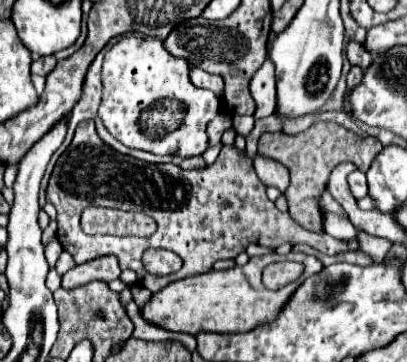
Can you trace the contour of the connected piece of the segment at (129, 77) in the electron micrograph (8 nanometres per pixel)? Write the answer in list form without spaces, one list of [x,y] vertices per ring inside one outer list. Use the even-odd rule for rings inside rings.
[[[129,33],[129,35],[123,35],[121,41],[115,43],[105,53],[105,61],[103,61],[103,101],[101,101],[101,107],[99,107],[99,117],[101,117],[103,125],[107,127],[107,131],[127,147],[143,149],[143,151],[149,151],[149,153],[155,153],[155,155],[197,157],[207,149],[205,127],[219,113],[219,107],[221,105],[219,105],[219,99],[215,97],[215,93],[209,91],[209,89],[195,87],[189,79],[189,63],[169,55],[165,51],[161,39]],[[161,99],[181,101],[183,103],[183,121],[179,123],[179,127],[175,131],[169,131],[169,133],[163,133],[163,135],[149,135],[141,125],[141,115],[143,115],[143,111],[149,111],[153,107],[153,103],[157,103]]]

